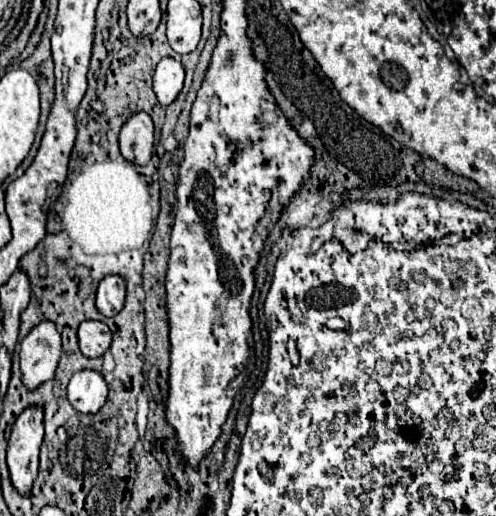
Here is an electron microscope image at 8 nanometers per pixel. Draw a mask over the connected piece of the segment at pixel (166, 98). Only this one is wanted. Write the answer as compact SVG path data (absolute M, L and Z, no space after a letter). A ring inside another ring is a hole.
M163 58L157 64L153 76L153 92L157 94L161 106L169 106L177 98L177 94L183 88L183 78L185 70L175 58Z

